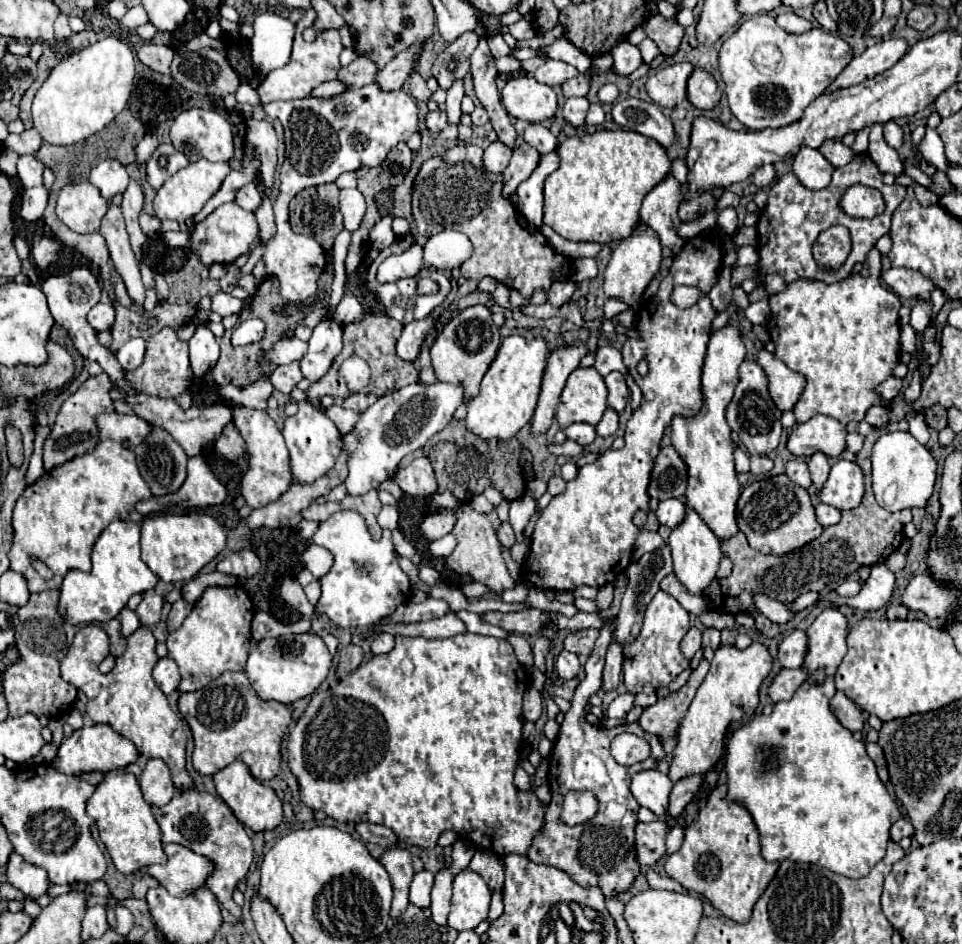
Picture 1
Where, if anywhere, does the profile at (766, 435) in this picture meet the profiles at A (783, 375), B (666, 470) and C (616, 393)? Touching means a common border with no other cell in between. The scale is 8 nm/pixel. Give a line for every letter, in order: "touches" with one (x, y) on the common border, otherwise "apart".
A: touches (767, 385)
B: apart
C: apart

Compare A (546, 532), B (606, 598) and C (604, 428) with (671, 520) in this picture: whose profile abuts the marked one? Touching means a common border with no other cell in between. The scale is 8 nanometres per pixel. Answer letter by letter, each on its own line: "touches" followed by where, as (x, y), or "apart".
A: touches (656, 517)
B: apart
C: apart

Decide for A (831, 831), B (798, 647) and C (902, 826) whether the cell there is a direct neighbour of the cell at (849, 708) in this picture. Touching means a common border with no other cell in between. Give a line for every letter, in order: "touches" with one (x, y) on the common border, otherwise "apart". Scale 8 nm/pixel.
A: touches (835, 715)
B: apart
C: apart

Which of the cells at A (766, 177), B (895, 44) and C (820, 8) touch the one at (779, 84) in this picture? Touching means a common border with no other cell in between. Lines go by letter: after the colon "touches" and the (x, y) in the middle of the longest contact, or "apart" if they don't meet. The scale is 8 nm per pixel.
A: apart
B: touches (838, 74)
C: touches (828, 30)

